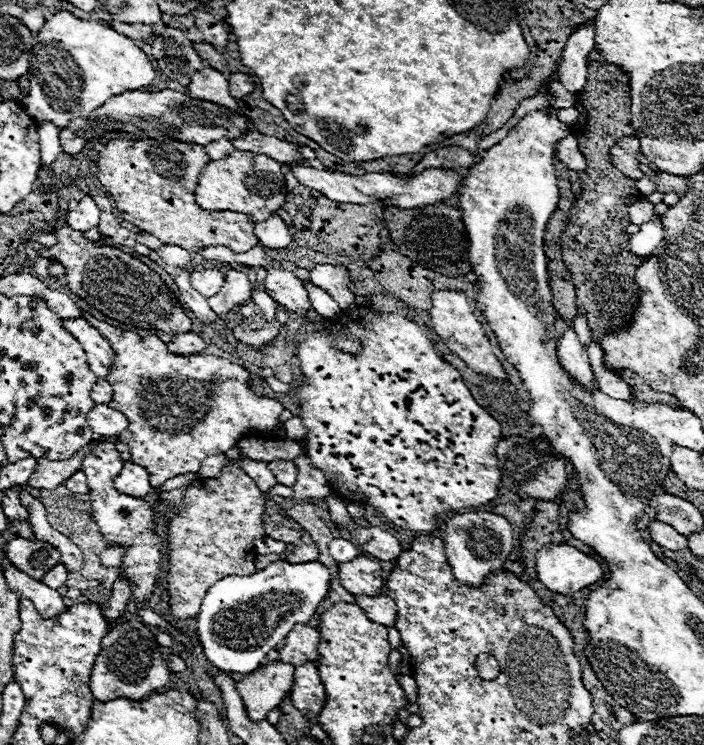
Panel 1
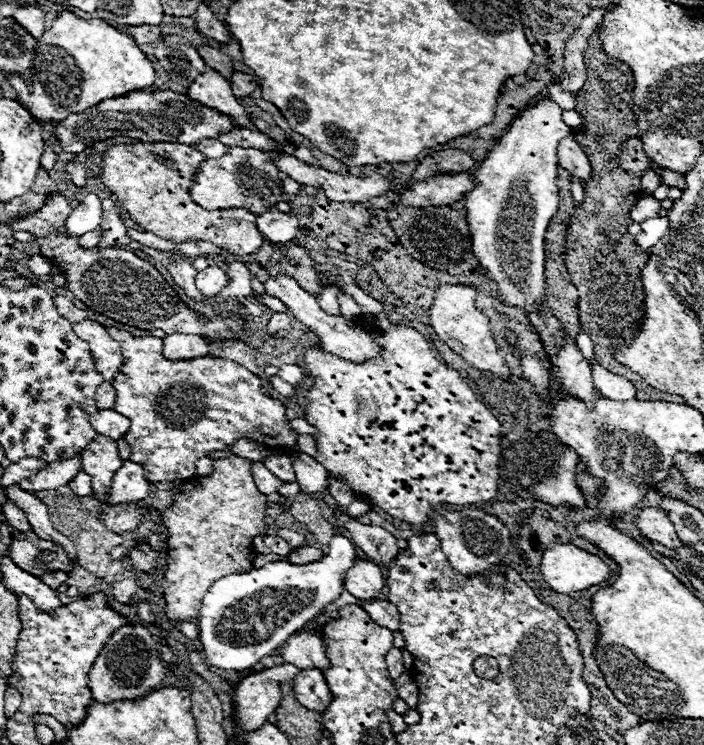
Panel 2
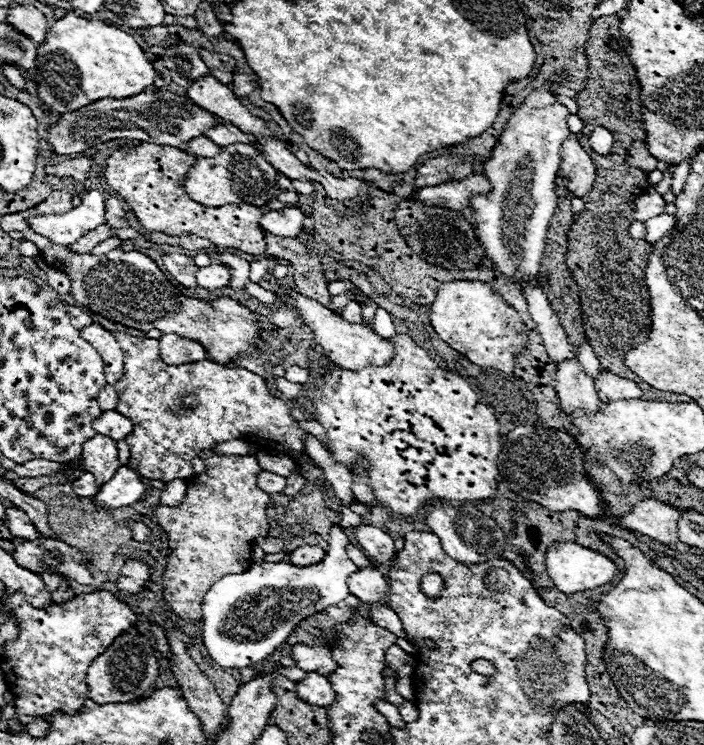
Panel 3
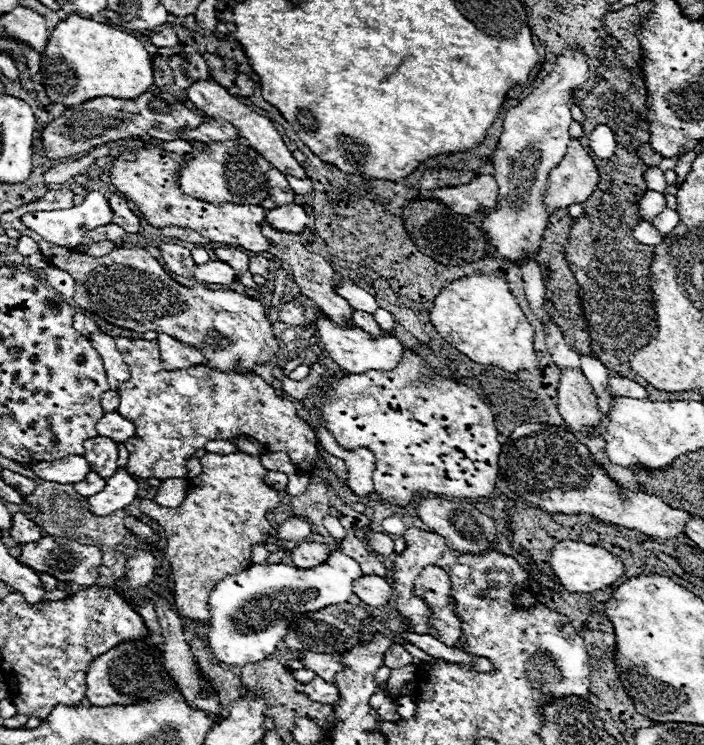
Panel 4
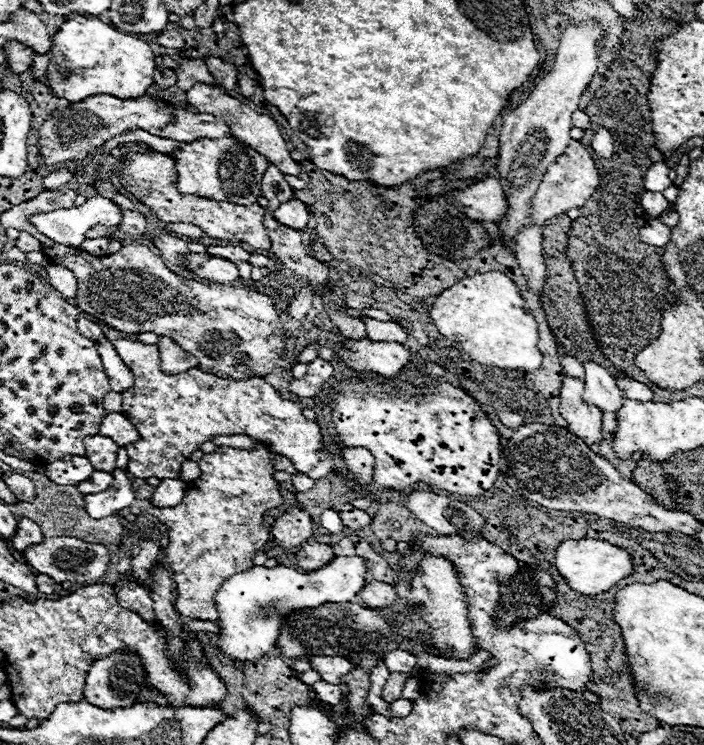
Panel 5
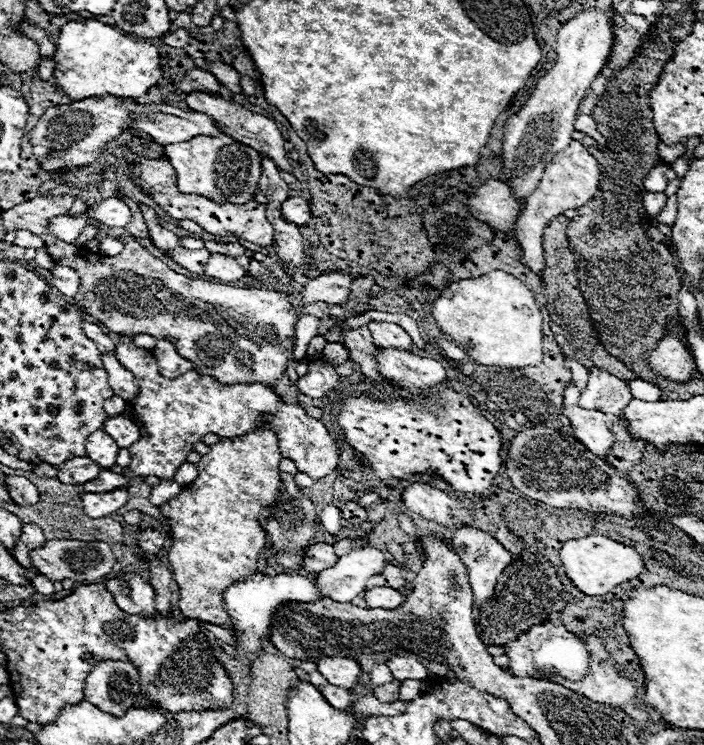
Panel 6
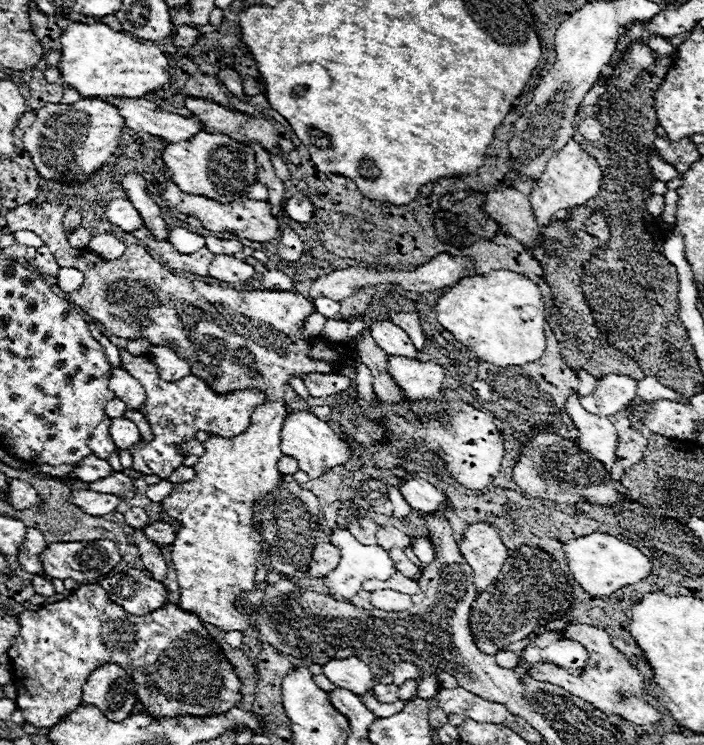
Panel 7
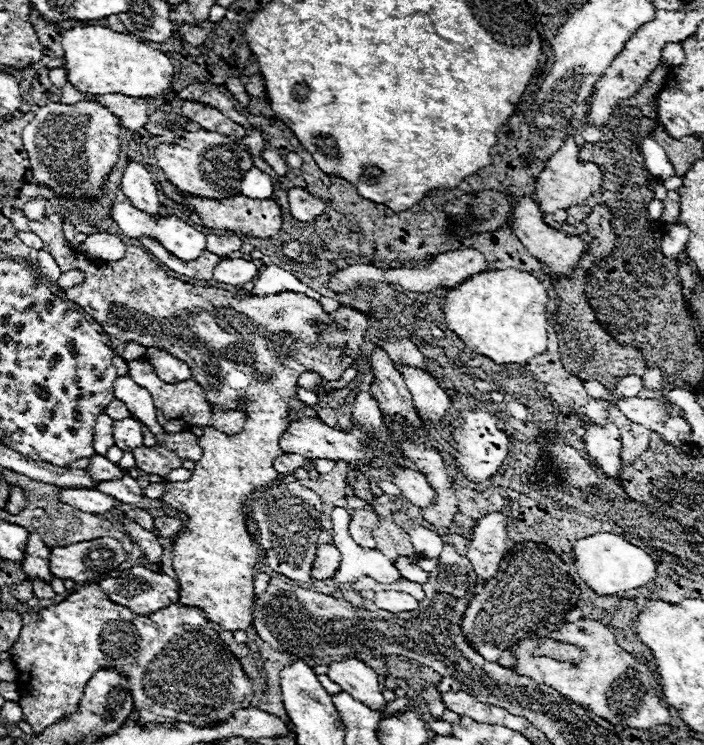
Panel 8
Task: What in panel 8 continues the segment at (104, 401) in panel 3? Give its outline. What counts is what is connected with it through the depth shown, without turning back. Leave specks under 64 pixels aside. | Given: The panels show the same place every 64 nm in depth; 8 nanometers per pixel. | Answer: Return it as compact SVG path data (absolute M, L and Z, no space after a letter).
M122 400L110 402L110 406L106 406L104 412L106 412L112 420L122 420L122 418L128 418L128 416L130 416L130 412L128 412L128 408L126 408L126 404L124 404Z

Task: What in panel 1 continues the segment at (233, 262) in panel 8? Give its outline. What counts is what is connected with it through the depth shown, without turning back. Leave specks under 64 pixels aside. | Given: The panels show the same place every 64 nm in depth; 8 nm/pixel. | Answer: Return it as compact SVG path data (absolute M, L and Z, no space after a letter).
M202 270L202 272L190 272L190 284L194 290L198 290L202 296L210 298L220 292L224 284L224 276L218 270Z

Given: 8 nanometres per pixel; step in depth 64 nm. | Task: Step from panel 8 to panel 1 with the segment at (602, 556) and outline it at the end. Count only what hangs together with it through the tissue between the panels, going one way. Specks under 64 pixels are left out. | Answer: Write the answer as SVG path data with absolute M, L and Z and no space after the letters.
M548 544L536 556L538 580L556 594L572 594L598 582L604 576L602 566L566 544Z

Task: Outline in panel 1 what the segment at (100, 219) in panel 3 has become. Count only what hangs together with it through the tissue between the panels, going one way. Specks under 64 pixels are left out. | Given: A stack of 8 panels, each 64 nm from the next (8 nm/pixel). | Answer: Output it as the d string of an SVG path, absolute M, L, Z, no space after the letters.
M84 196L78 202L76 210L70 210L68 216L66 216L68 226L74 228L74 230L82 230L82 232L98 226L98 220L100 220L100 210L90 196Z

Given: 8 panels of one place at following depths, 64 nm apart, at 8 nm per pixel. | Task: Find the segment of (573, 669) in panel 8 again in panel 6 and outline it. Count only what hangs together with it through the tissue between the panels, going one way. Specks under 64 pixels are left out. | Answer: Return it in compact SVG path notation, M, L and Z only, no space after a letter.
M584 634L582 640L584 640L584 644L586 644L586 648L588 648L588 652L590 652L590 670L588 670L588 674L586 674L580 682L570 682L570 680L564 680L562 676L554 676L552 680L554 680L556 684L560 684L560 686L566 686L566 688L570 688L570 690L574 690L574 692L578 692L578 694L582 694L582 696L594 700L594 702L608 704L608 706L622 706L622 708L624 708L632 718L636 718L636 720L648 720L650 716L648 716L642 708L636 708L636 706L634 706L636 682L622 678L622 674L614 668L612 658L606 654L606 650L604 650L604 646L602 646L602 638L586 636L586 634Z

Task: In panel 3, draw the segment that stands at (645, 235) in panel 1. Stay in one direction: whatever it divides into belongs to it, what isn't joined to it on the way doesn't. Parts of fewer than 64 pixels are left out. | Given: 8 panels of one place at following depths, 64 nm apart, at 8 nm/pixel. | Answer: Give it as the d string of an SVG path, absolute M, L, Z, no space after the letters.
M660 214L660 216L654 216L654 218L646 220L644 224L646 224L646 238L644 240L648 244L656 244L674 226L674 216Z

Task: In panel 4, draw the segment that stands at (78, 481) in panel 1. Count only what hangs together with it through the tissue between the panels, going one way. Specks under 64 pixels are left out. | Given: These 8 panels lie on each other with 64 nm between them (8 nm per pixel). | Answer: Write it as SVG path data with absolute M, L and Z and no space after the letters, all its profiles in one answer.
M88 472L88 476L82 480L82 482L76 482L74 484L74 490L80 494L80 496L90 496L90 494L96 494L98 490L102 490L106 486L106 480L100 478L98 474L94 472Z

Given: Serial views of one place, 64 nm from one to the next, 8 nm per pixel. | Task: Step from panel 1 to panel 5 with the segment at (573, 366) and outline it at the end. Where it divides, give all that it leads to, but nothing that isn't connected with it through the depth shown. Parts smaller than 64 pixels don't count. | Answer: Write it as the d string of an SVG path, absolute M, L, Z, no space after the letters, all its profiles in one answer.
M566 376L560 390L560 414L568 422L568 430L582 438L586 444L600 442L602 436L602 410L588 406L582 398L584 380Z

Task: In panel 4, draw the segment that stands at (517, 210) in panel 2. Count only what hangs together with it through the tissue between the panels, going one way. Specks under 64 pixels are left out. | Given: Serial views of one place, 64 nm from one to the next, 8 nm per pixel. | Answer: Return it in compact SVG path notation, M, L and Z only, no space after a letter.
M566 50L558 56L554 70L544 78L544 82L504 118L504 130L494 154L490 156L490 164L494 168L492 176L498 182L498 202L494 210L486 210L482 214L482 230L488 236L488 244L502 254L502 258L510 258L514 264L520 264L520 260L530 252L540 250L542 234L550 218L550 212L544 206L544 192L550 182L550 170L564 158L570 142L568 126L572 122L572 90L586 78L586 54Z

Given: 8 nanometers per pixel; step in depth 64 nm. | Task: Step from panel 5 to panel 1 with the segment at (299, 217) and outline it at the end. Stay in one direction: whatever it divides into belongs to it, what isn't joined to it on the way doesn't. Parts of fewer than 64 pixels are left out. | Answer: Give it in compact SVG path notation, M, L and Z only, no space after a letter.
M276 214L264 222L254 224L254 234L260 240L260 246L264 246L268 250L286 248L292 242L292 232Z

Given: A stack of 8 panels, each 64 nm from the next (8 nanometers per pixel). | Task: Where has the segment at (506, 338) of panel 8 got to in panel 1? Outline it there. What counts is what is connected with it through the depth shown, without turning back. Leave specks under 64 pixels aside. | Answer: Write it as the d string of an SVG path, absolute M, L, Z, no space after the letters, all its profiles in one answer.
M436 290L432 294L432 310L430 310L430 318L432 318L432 328L434 332L444 340L444 344L458 354L466 366L478 374L484 376L492 376L492 378L506 378L504 368L500 366L498 358L494 356L494 352L490 350L490 340L486 338L480 322L476 320L476 316L470 312L470 304L464 292L456 292L456 290Z

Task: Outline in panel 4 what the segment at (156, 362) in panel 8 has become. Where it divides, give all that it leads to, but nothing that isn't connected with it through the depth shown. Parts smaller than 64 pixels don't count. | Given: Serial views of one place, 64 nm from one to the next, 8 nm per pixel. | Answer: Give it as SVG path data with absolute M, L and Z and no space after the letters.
M159 334L158 346L162 367L165 370L188 368L188 366L204 362L204 358L198 350L187 347L169 335Z

